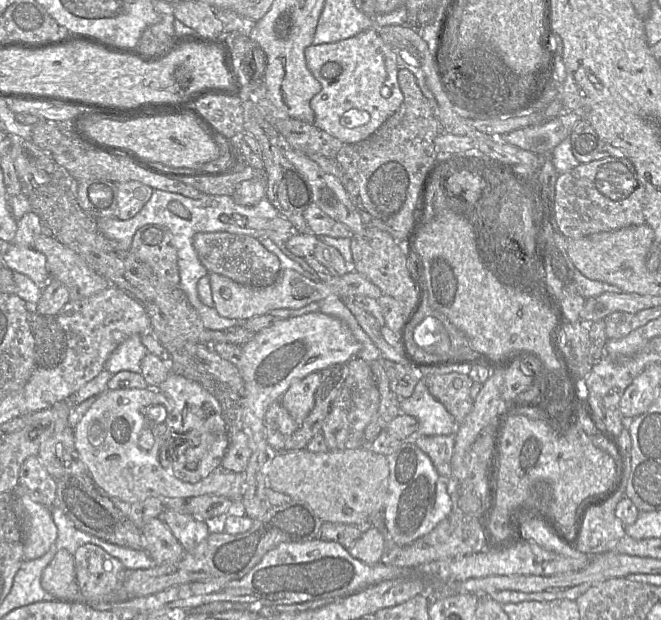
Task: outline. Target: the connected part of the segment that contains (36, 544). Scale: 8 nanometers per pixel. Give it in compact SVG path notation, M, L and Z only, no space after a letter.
M17 486L13 494L14 510L23 532L24 559L40 558L49 551L58 535L51 508L35 502L23 487Z

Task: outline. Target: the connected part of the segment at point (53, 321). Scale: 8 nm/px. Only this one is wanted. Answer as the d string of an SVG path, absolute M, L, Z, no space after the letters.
M29 307L28 323L35 340L36 368L55 368L64 359L66 336L56 316L43 315Z

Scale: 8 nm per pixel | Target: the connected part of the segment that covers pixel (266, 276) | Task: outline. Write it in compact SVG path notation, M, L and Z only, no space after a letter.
M198 232L193 246L208 273L216 273L248 287L272 285L281 271L279 259L268 251L258 239L229 232Z

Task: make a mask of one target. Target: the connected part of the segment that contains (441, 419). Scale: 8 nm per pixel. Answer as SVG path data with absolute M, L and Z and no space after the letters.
M423 377L409 398L400 399L400 413L415 417L419 423L416 432L402 442L414 442L422 436L456 434L457 422L445 406L428 390Z

